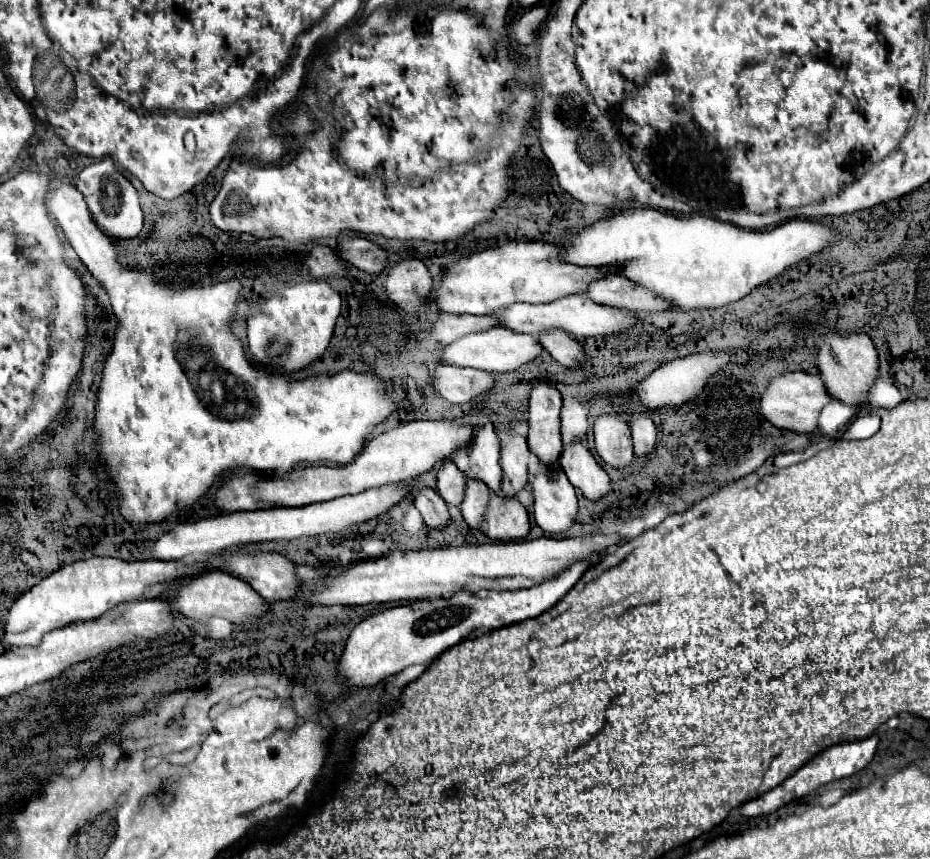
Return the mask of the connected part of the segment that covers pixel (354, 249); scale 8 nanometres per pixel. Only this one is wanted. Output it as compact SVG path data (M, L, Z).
M341 235L339 255L365 273L383 273L387 267L387 253L377 243L359 235Z

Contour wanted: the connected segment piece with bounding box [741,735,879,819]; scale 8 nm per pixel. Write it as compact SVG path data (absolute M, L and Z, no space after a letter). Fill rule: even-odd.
M871 735L867 739L859 739L859 741L851 741L851 743L839 743L839 745L833 745L825 751L821 751L817 757L813 757L807 765L803 765L795 775L791 775L787 781L783 781L779 787L767 791L765 795L757 797L757 799L751 799L747 801L743 807L741 807L741 815L743 817L761 817L761 815L769 815L769 813L775 813L779 807L787 805L789 801L793 799L799 799L799 797L807 797L809 793L813 793L815 789L819 789L821 785L827 785L831 781L837 781L837 779L843 779L843 777L849 777L849 775L855 775L857 771L861 771L875 755L875 749L877 749L877 735Z

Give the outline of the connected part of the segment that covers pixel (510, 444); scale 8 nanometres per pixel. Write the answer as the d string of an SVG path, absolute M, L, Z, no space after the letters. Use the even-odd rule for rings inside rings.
M509 431L507 443L501 449L505 497L517 497L517 493L527 485L527 459L529 459L527 441L519 437L515 431Z

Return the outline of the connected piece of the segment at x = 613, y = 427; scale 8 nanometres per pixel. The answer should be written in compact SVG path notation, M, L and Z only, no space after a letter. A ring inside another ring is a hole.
M621 415L595 417L595 449L609 467L625 469L631 465L631 431Z

